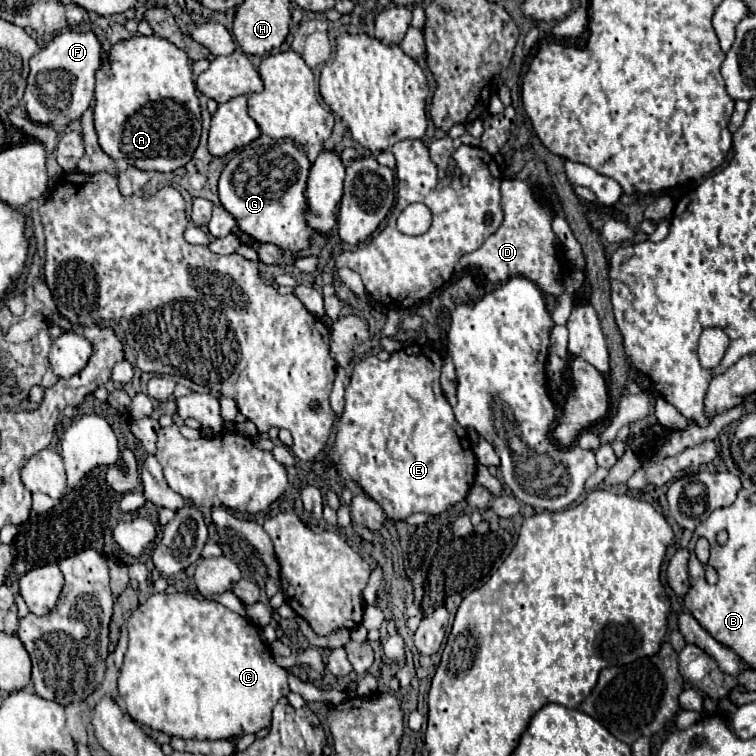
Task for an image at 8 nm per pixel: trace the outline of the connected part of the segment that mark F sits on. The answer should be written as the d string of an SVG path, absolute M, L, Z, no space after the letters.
M62 32L48 46L44 46L40 54L32 56L22 96L22 106L28 118L36 124L48 126L68 126L78 120L94 100L94 74L100 68L102 54L104 48L94 32Z

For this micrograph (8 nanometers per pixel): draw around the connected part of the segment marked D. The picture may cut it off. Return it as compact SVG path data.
M502 180L502 212L504 220L500 228L474 252L462 256L456 264L456 274L468 268L480 268L482 274L492 284L504 284L512 276L524 276L532 280L540 290L552 296L560 296L562 292L562 264L556 256L558 238L552 232L552 214L546 206L538 204L534 198L534 190L526 180Z

